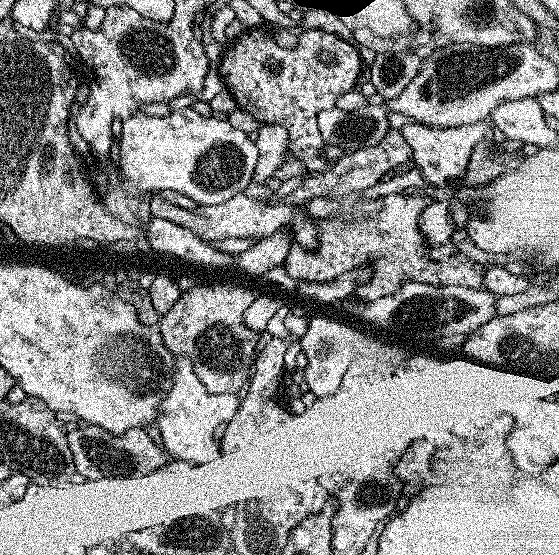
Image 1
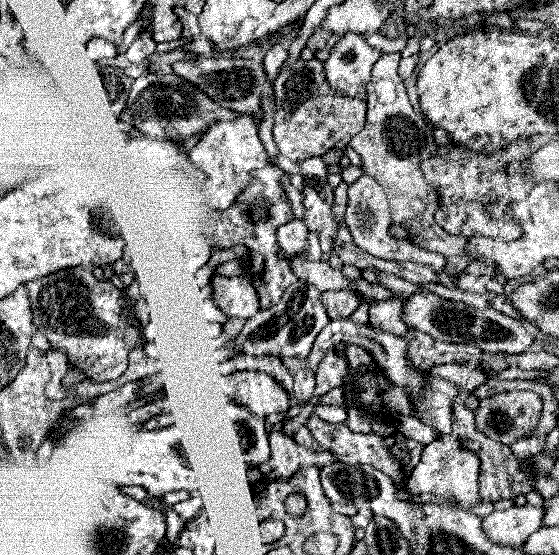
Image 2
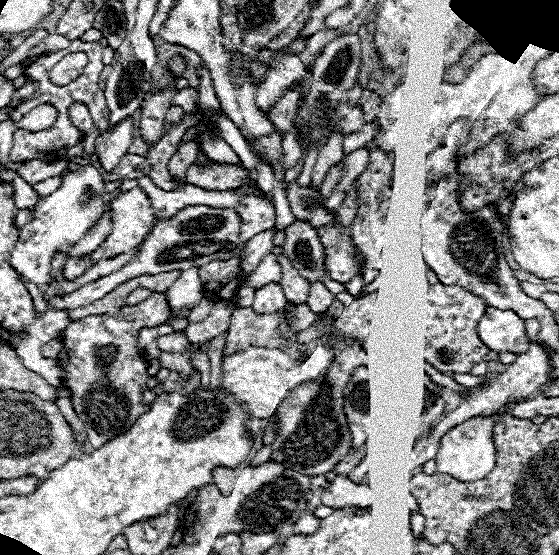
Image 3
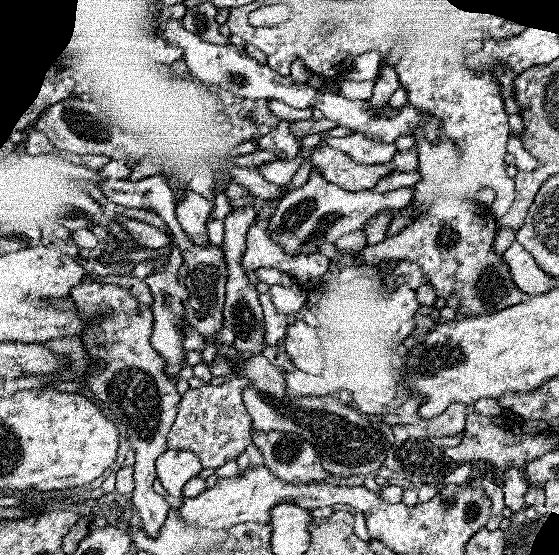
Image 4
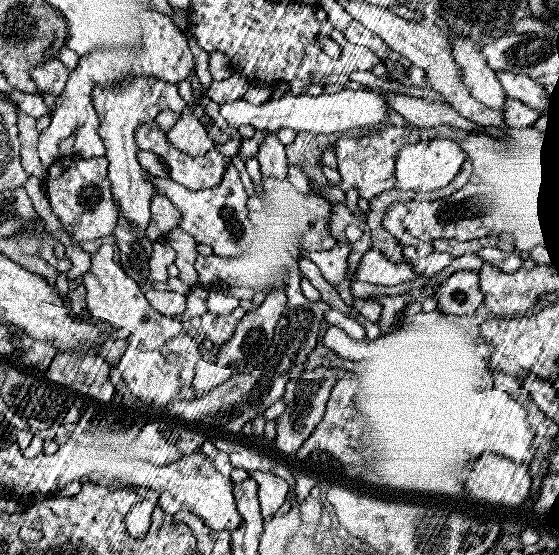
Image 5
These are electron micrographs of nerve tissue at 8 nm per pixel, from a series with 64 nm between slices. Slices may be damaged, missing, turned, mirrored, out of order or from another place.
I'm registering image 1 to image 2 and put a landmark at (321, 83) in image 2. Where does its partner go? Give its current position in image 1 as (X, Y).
(280, 539)

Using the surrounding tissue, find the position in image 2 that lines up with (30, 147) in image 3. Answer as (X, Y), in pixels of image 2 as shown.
(200, 532)

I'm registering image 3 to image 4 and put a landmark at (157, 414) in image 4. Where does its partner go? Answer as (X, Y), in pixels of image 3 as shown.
(476, 278)

